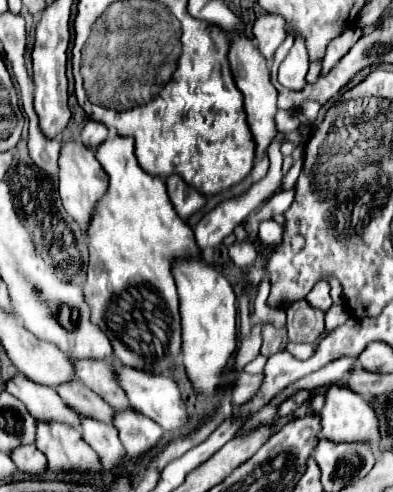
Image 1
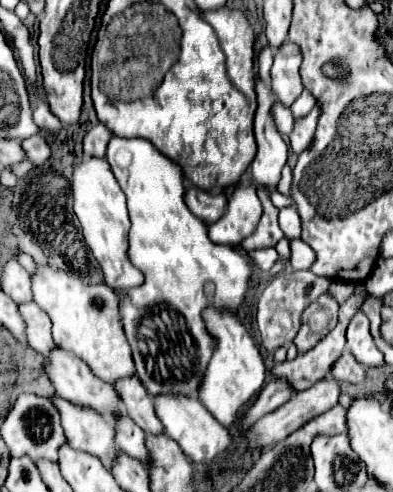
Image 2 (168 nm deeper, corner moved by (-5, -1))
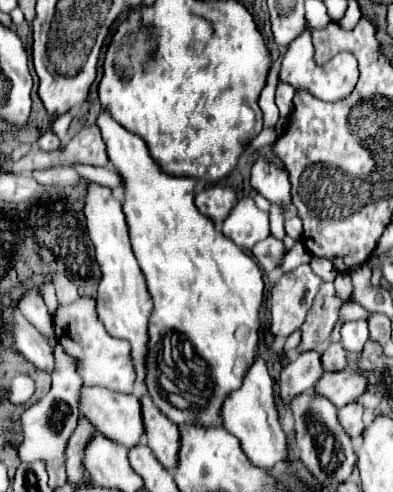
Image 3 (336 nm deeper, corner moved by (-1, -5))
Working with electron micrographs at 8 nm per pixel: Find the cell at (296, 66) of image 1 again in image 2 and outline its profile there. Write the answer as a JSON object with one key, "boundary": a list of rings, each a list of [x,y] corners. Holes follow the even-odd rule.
{"boundary":[[[303,89],[303,93],[301,93],[301,97],[291,105],[291,113],[293,113],[293,117],[295,119],[299,119],[299,117],[305,117],[311,109],[313,109],[313,105],[315,105],[315,97],[311,95],[311,91],[307,91],[307,89]]]}

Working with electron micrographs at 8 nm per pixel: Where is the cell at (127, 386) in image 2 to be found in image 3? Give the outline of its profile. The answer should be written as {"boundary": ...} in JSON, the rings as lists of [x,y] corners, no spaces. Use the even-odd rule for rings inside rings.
{"boundary":[[[149,395],[141,397],[143,405],[143,421],[145,421],[145,437],[147,445],[153,449],[159,463],[173,471],[177,467],[177,455],[179,455],[179,425],[169,421],[151,401]]]}

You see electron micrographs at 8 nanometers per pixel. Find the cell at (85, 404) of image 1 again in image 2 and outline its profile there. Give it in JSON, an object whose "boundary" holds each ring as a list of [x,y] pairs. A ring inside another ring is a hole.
{"boundary":[[[123,413],[123,417],[119,417],[119,421],[113,421],[115,425],[115,443],[119,445],[119,449],[123,449],[127,455],[137,457],[143,461],[143,465],[147,463],[147,449],[145,449],[145,433],[141,427],[137,427],[129,415]]]}

